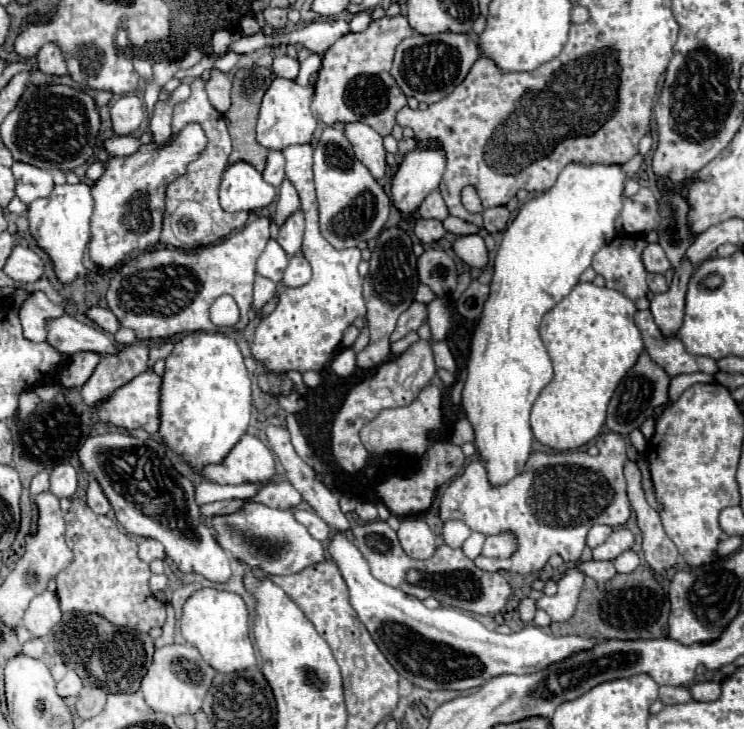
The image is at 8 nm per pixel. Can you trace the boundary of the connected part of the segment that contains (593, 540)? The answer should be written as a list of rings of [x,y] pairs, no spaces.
[[[595,525],[595,527],[591,527],[591,531],[587,535],[587,545],[593,549],[593,547],[601,545],[611,533],[613,533],[613,527],[609,527],[609,525]]]

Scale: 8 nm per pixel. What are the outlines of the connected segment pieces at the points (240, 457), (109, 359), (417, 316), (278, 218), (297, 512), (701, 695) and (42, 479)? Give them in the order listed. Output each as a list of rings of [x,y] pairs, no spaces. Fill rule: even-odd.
[[[243,435],[219,465],[205,465],[201,477],[217,485],[239,485],[247,481],[271,481],[275,475],[273,453],[253,435]]]
[[[129,345],[117,355],[101,357],[91,379],[81,389],[83,401],[93,409],[107,401],[119,387],[127,385],[139,373],[147,371],[147,357],[147,345]]]
[[[413,303],[397,321],[397,329],[391,335],[391,341],[399,341],[403,339],[407,333],[417,331],[423,323],[427,321],[427,305],[425,303]]]
[[[283,181],[279,187],[279,199],[277,199],[277,209],[273,215],[273,223],[283,225],[287,221],[287,217],[291,217],[295,211],[299,209],[299,195],[295,191],[295,187],[291,185],[291,181]]]
[[[291,509],[293,517],[307,527],[307,531],[317,539],[317,541],[327,541],[331,537],[331,527],[315,513],[315,511],[307,511],[307,509]]]
[[[707,681],[707,683],[693,685],[689,691],[695,701],[717,701],[721,695],[721,685],[715,681]]]
[[[43,471],[43,473],[37,473],[31,481],[31,495],[37,495],[37,493],[43,493],[49,489],[49,473]]]

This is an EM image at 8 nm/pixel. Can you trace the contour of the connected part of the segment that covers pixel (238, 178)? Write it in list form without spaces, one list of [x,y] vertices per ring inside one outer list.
[[[237,161],[225,169],[219,185],[219,203],[225,211],[263,209],[271,205],[273,199],[275,189],[263,181],[253,165]]]

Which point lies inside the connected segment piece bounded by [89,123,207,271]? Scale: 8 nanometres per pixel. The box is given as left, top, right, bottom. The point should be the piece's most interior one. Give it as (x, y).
(129, 199)

